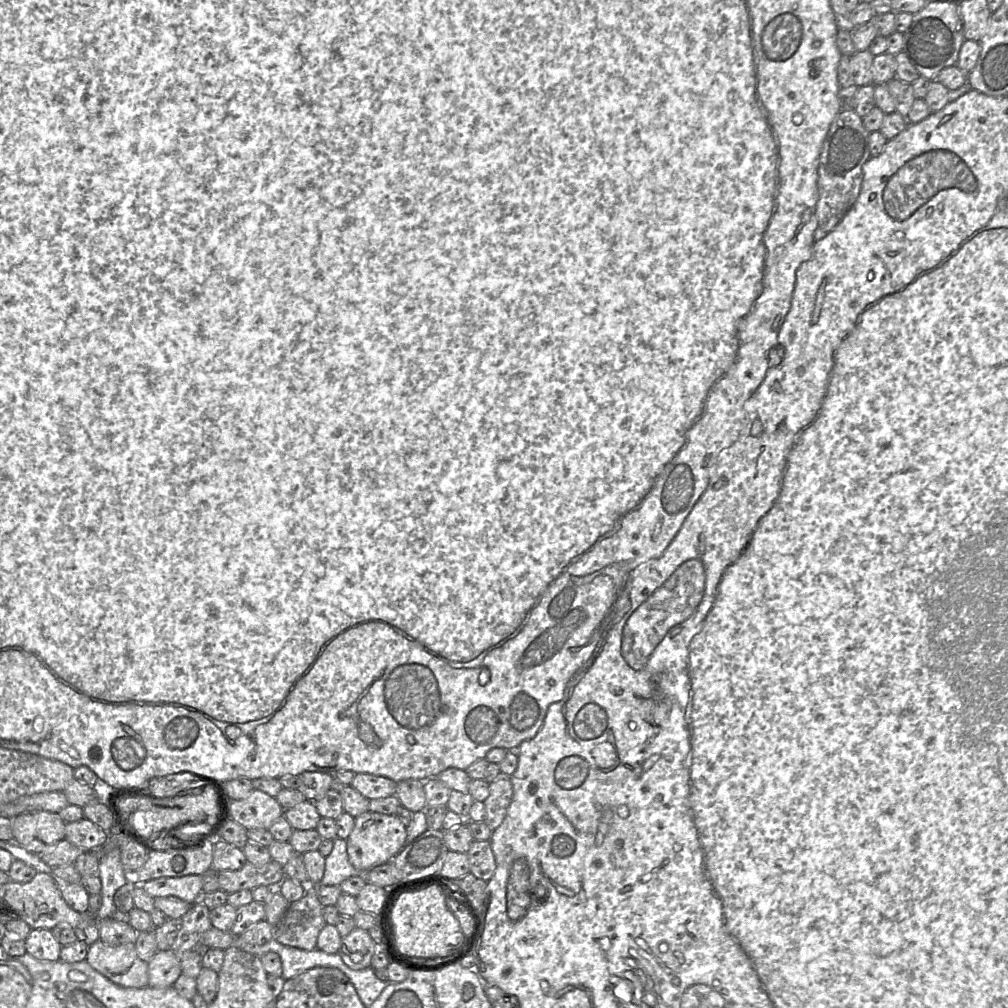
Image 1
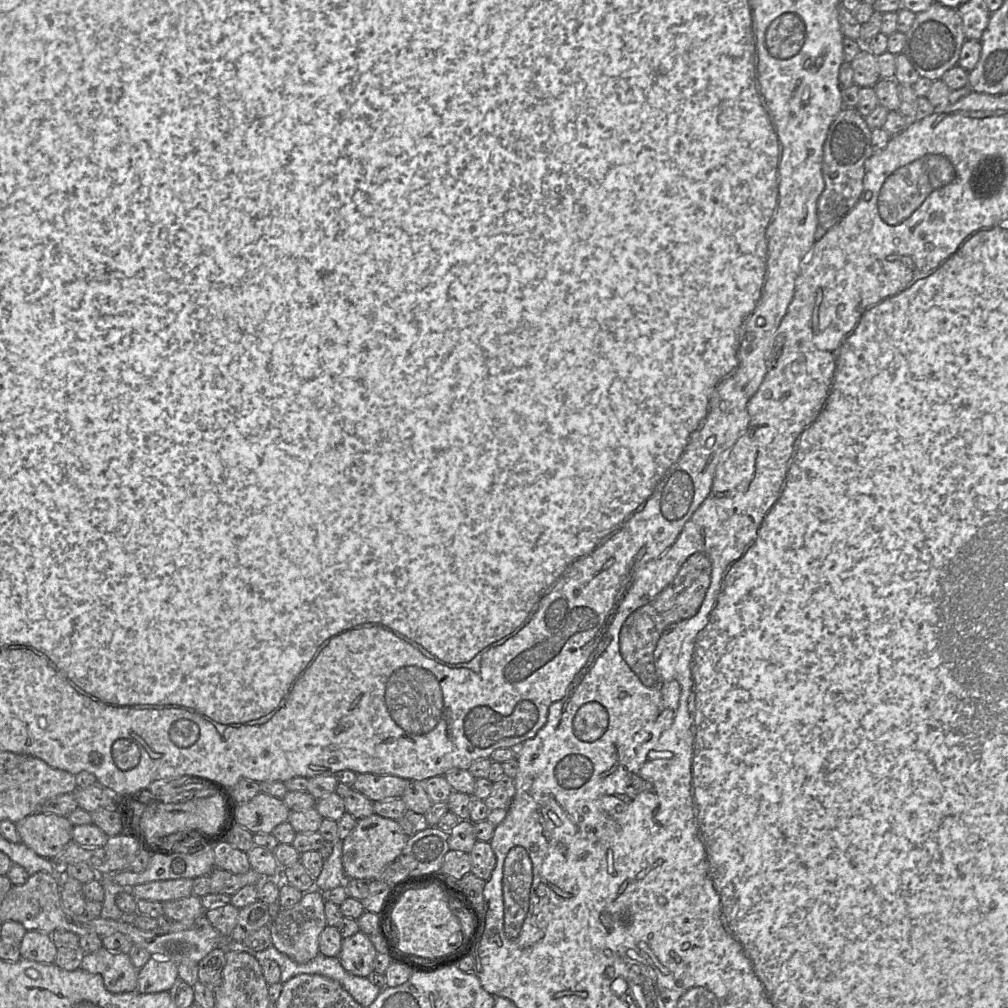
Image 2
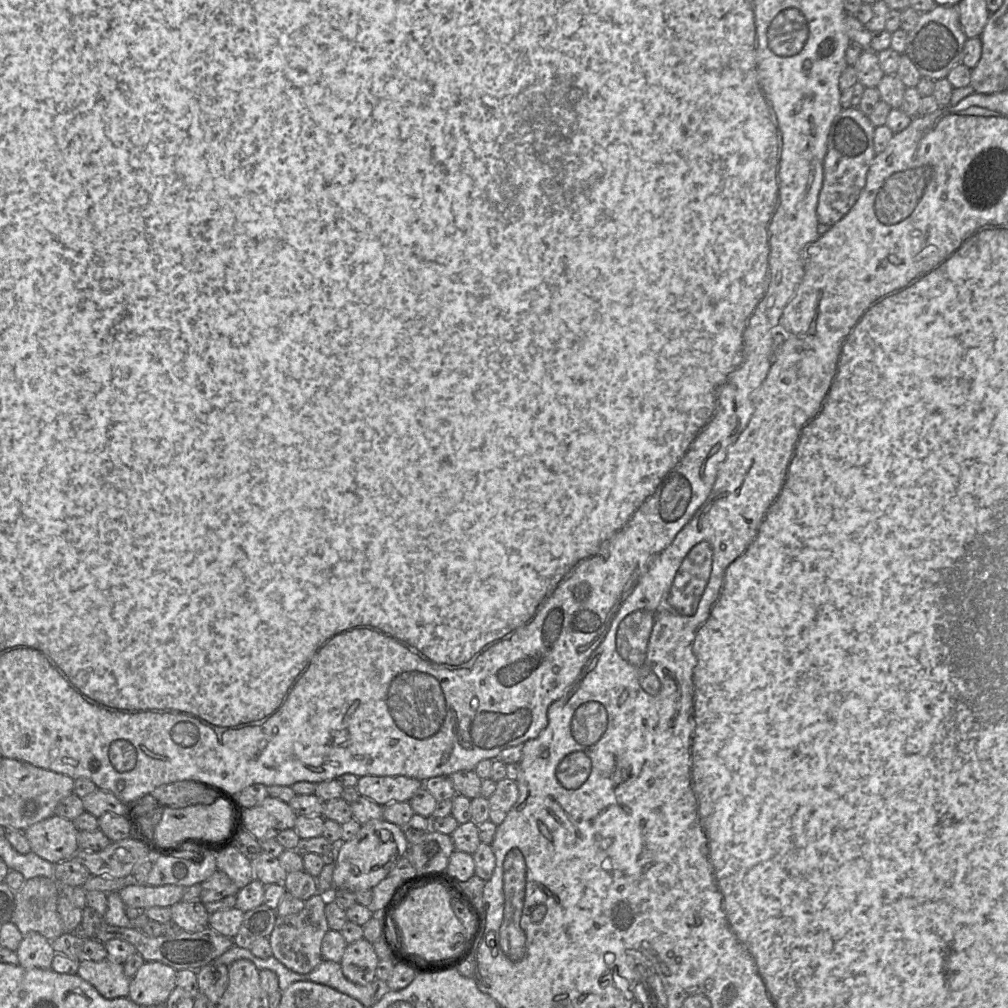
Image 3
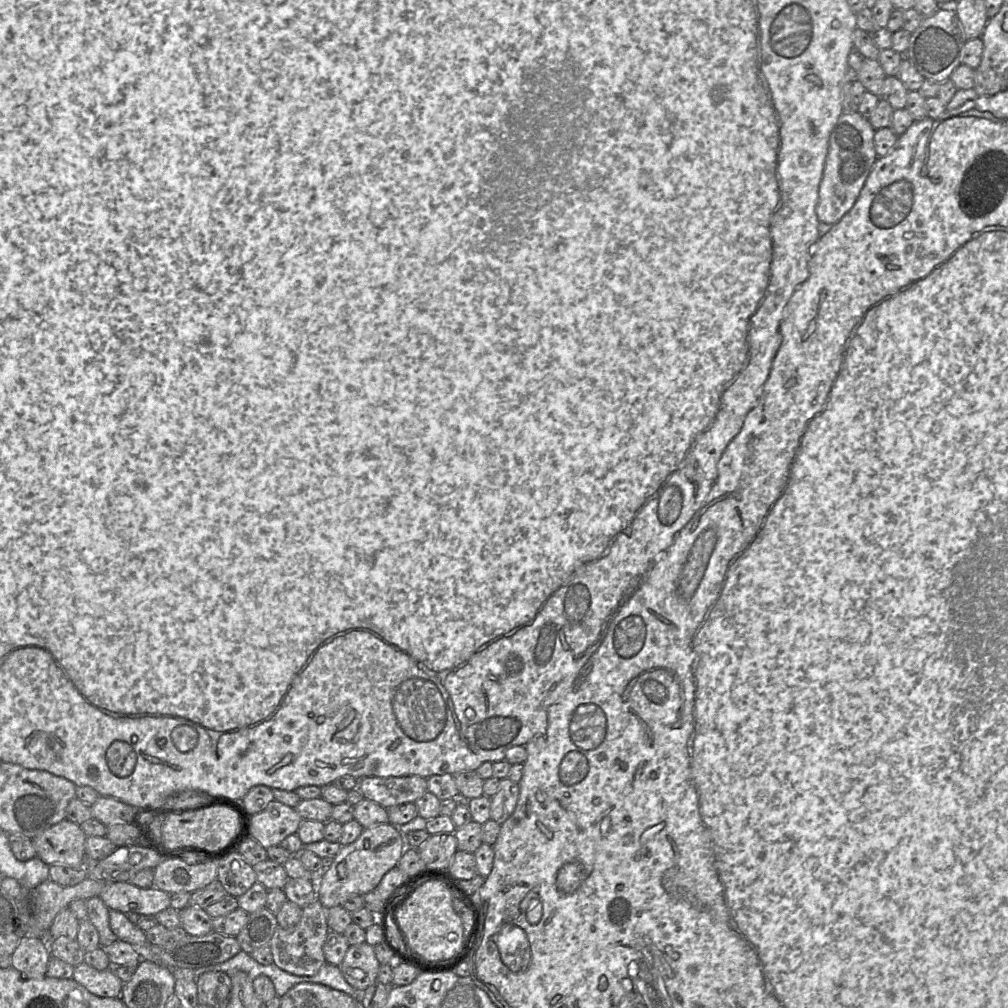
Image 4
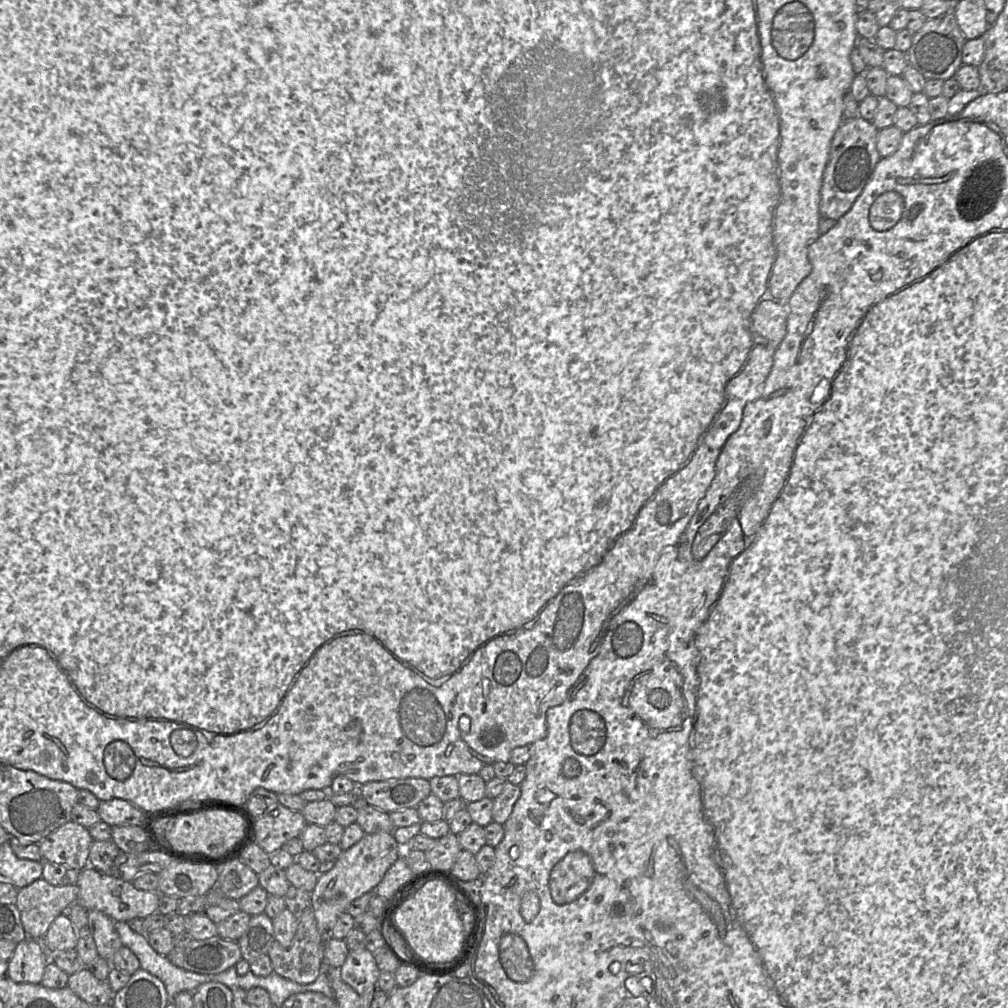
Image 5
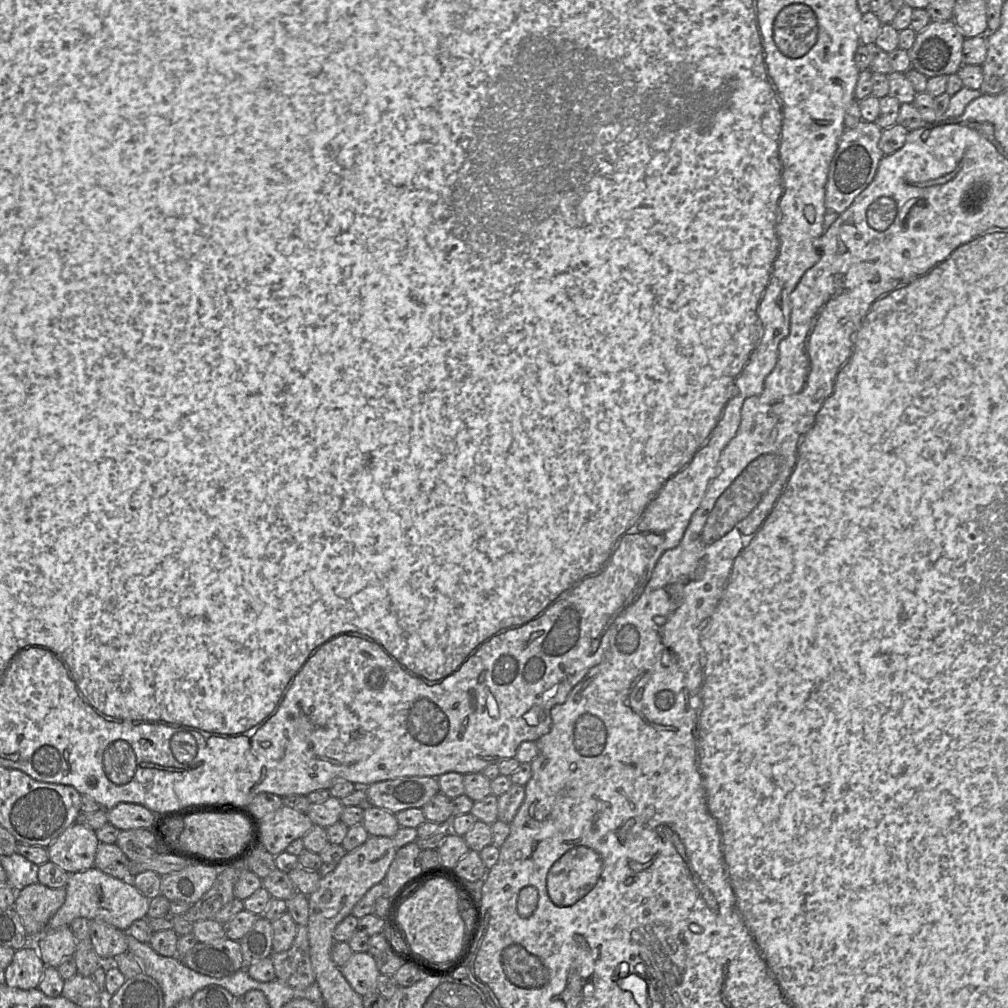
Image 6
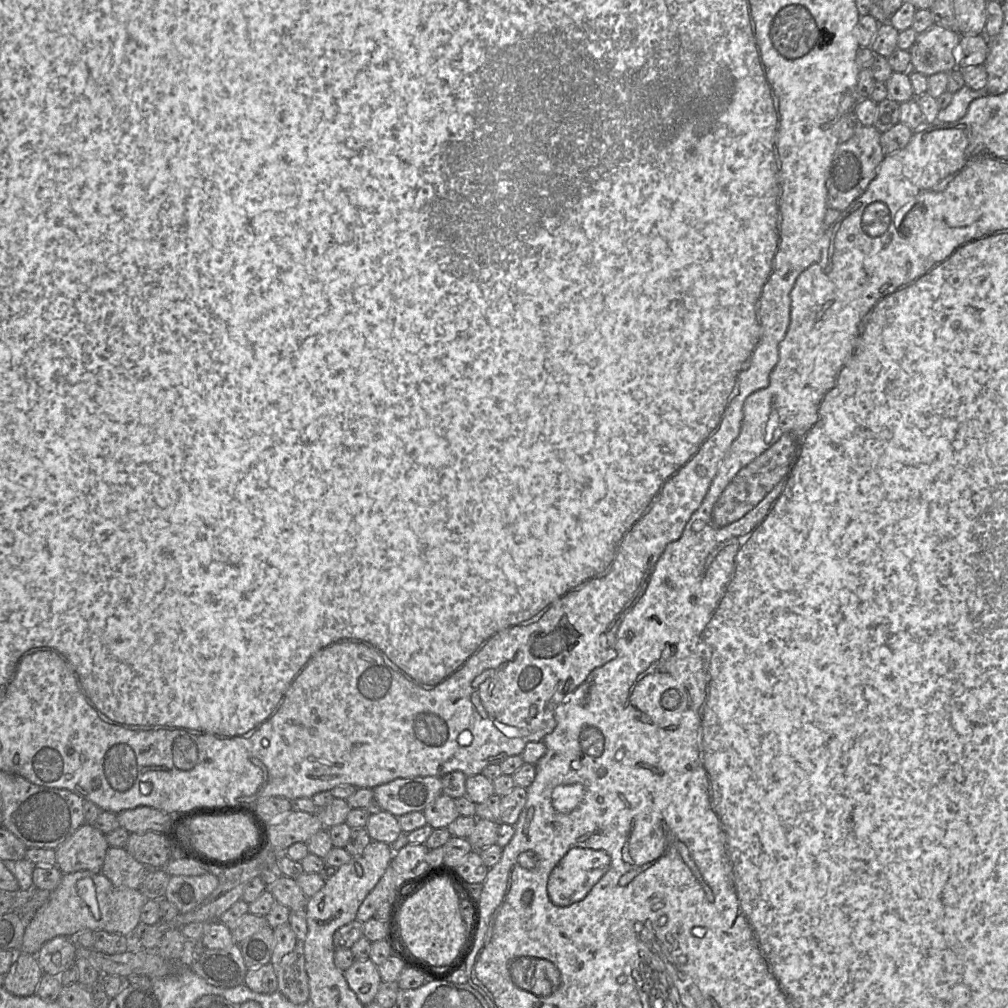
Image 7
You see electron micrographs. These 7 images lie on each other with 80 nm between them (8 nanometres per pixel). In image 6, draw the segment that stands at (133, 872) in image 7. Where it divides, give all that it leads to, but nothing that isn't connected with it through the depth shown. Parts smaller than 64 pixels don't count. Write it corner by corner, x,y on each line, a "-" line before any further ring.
100,842
98,844
94,867
105,874
122,881
131,881
133,876
130,873
129,863
130,860
116,843
106,844

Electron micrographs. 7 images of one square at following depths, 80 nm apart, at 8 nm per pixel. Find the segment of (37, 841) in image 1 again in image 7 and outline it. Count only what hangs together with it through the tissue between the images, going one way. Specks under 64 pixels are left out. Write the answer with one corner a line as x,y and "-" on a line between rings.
84,823
55,849
56,866
63,874
77,871
99,873
102,870
109,847
104,833
94,827
93,824

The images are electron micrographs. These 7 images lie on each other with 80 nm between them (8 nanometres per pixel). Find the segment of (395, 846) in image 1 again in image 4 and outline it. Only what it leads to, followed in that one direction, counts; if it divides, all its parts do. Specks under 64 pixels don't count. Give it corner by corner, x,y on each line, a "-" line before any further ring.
387,823
364,829
356,841
341,847
330,868
315,875
317,900
325,909
330,909
342,906
350,896
364,896
375,891
382,878
397,867
406,848
406,838
399,827

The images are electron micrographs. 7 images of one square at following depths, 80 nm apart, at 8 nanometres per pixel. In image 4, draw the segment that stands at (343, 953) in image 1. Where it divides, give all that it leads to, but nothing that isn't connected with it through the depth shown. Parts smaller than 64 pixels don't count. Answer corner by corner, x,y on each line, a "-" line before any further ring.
366,942
349,946
339,967
343,978
356,990
365,991
377,983
380,963
374,948

